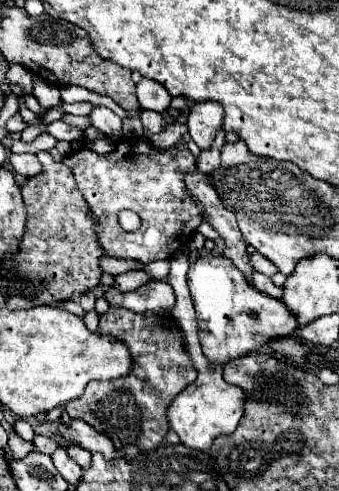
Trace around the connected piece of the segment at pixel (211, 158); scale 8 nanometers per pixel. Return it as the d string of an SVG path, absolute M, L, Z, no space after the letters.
M219 129L217 135L215 135L213 147L207 149L207 151L201 151L201 155L197 157L197 169L199 169L201 173L207 175L207 173L211 173L211 171L215 171L215 169L219 167L219 155L221 155L223 143L225 143L225 131Z

